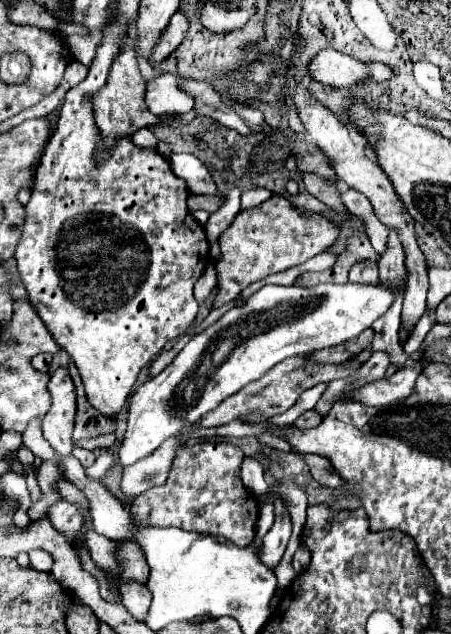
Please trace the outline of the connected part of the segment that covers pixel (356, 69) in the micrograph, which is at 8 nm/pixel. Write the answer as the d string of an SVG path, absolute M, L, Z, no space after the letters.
M335 49L321 51L309 65L311 77L341 89L355 89L357 85L363 85L365 79L385 81L391 79L391 69L383 63L371 63L365 65L345 53L339 53Z

